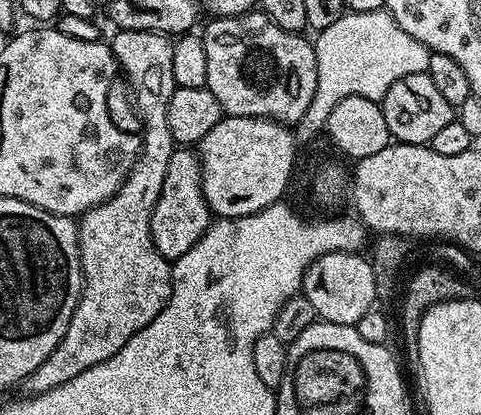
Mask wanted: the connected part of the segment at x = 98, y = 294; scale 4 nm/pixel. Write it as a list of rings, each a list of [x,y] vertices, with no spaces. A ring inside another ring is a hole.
[[[116,29],[114,33],[115,39],[110,39],[109,45],[116,59],[135,58],[131,66],[131,86],[135,89],[135,102],[143,121],[139,158],[114,196],[78,219],[83,294],[57,348],[53,348],[50,356],[26,378],[25,386],[31,389],[32,395],[49,392],[121,352],[137,332],[167,307],[171,295],[172,263],[161,256],[153,244],[151,217],[157,196],[161,196],[161,184],[165,184],[169,156],[173,156],[177,148],[173,132],[169,132],[169,100],[176,87],[173,64],[169,61],[169,50],[159,48],[163,44],[162,35],[149,38],[147,30]],[[161,56],[163,76],[159,74]]]

